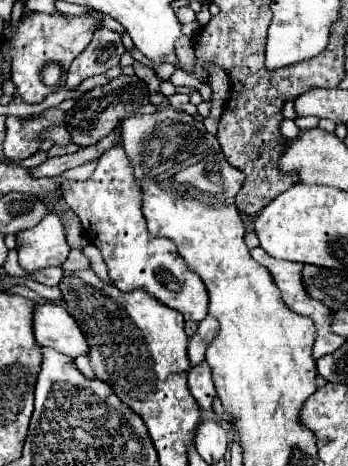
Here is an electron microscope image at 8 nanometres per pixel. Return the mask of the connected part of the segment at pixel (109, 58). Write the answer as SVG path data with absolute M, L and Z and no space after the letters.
M105 27L97 29L89 47L71 63L67 71L65 87L69 91L75 91L83 79L91 75L101 75L107 69L119 65L119 59L123 53L125 53L125 47L121 43L121 37L115 31L109 31Z

